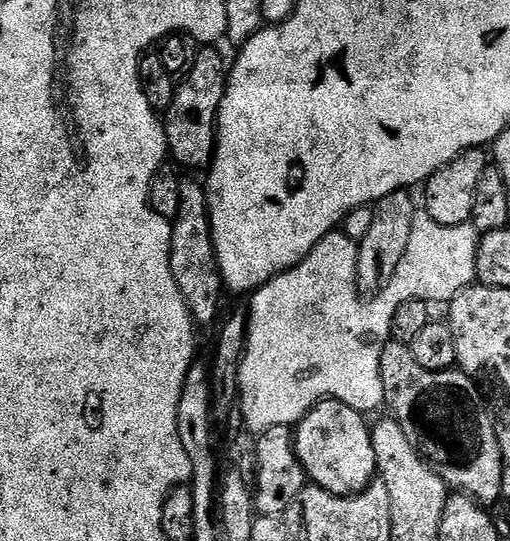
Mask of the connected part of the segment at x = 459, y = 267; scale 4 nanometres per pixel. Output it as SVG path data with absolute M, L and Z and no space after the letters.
M418 213L413 216L411 241L407 241L407 249L395 273L370 303L357 300L358 244L344 233L323 237L323 241L311 249L309 256L298 267L275 276L252 292L253 312L247 315L249 342L245 344L245 356L237 375L239 415L244 426L253 433L270 431L272 427L292 428L316 403L325 399L338 399L362 413L370 413L377 406L380 408L385 401L385 390L379 344L392 336L395 309L399 309L403 301L412 299L448 301L465 287L474 286L477 279L477 246L480 243L481 235L472 222L448 227L439 225L430 215Z

